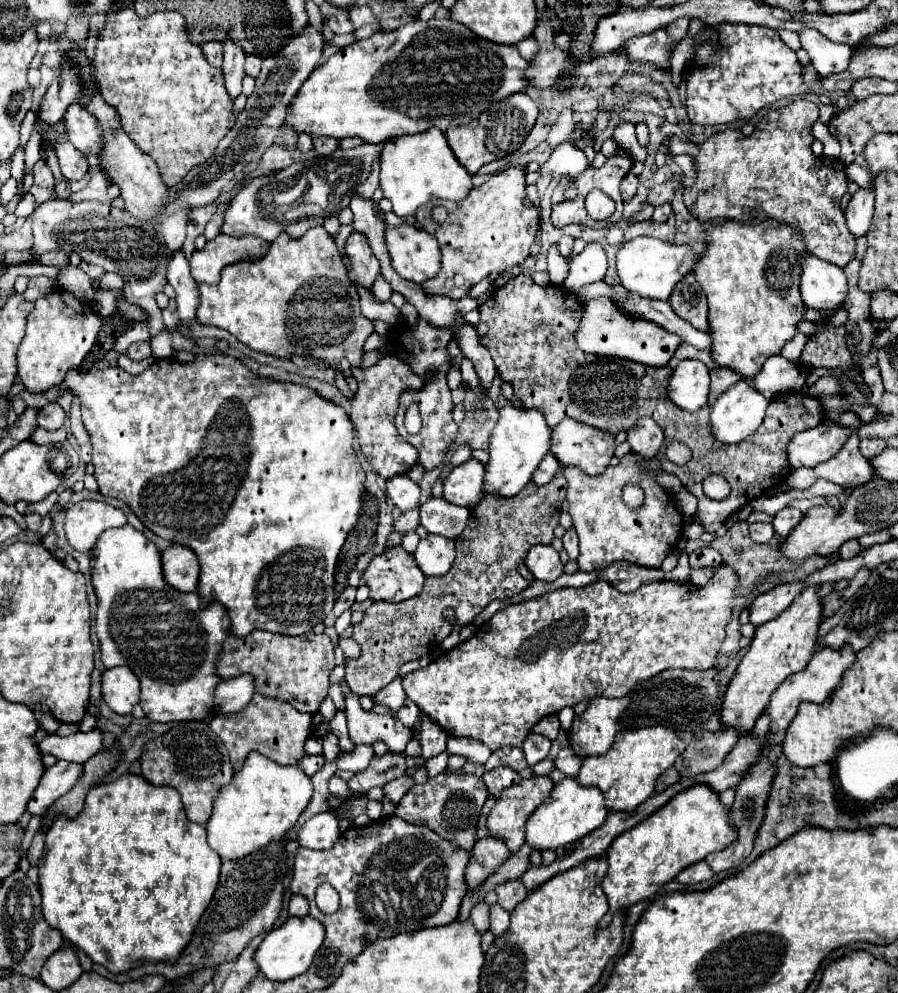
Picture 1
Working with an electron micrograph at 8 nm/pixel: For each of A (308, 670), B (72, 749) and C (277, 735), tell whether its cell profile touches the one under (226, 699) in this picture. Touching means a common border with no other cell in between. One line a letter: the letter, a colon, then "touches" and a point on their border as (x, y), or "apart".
A: touches (241, 675)
B: apart
C: touches (235, 712)

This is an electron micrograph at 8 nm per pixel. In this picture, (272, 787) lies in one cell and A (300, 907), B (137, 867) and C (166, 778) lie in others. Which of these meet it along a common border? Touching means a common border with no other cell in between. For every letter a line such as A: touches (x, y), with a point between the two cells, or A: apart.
A: apart
B: touches (210, 846)
C: touches (217, 797)

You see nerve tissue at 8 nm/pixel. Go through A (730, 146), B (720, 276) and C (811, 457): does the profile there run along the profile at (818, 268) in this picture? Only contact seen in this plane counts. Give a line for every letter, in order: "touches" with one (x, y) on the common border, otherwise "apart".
A: touches (825, 260)
B: touches (799, 281)
C: apart

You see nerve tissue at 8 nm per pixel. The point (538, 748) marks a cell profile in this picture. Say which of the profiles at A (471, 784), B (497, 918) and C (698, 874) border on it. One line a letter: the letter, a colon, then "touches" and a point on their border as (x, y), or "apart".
A: apart
B: apart
C: apart

